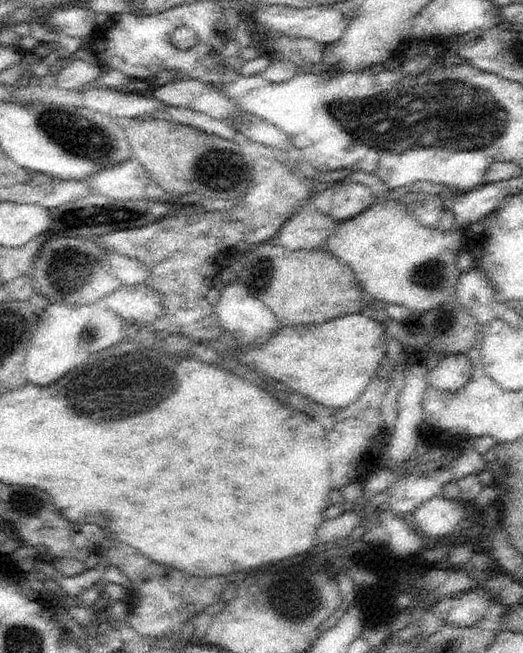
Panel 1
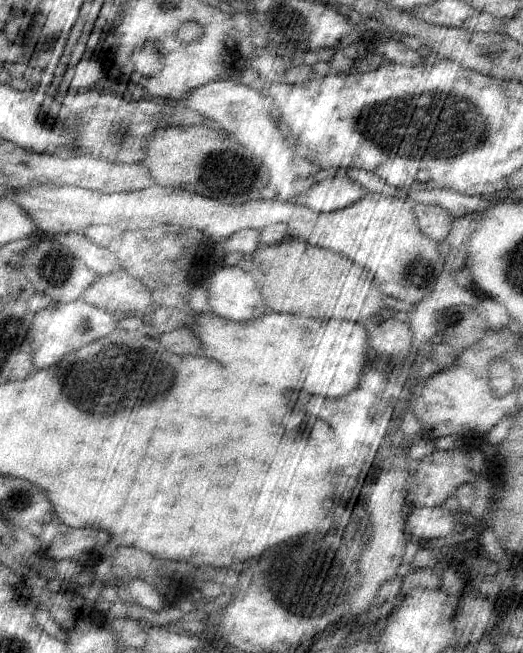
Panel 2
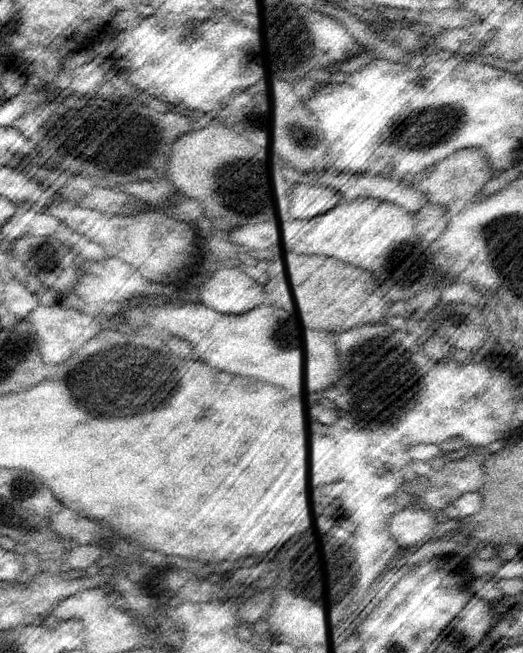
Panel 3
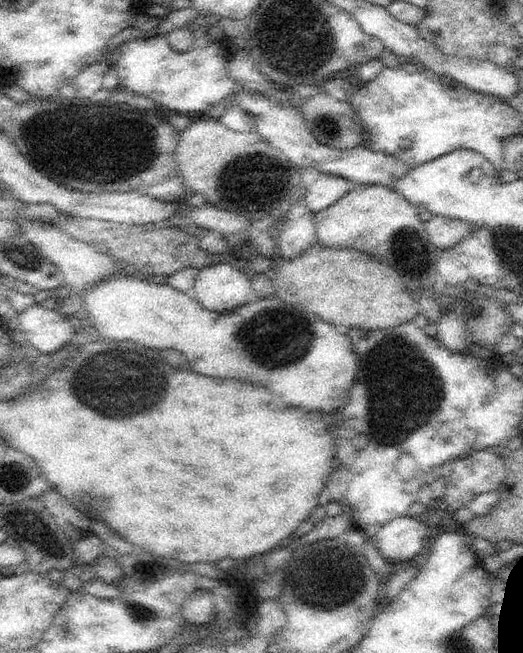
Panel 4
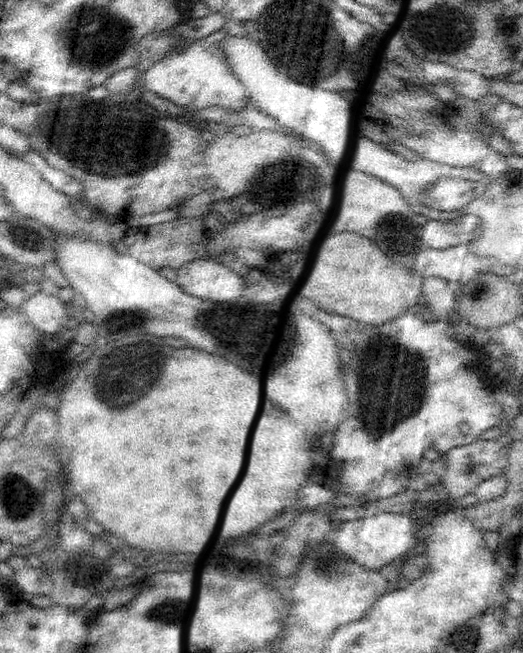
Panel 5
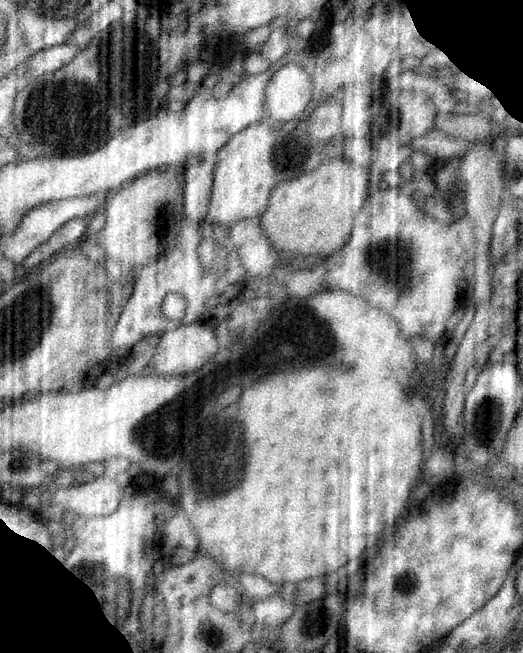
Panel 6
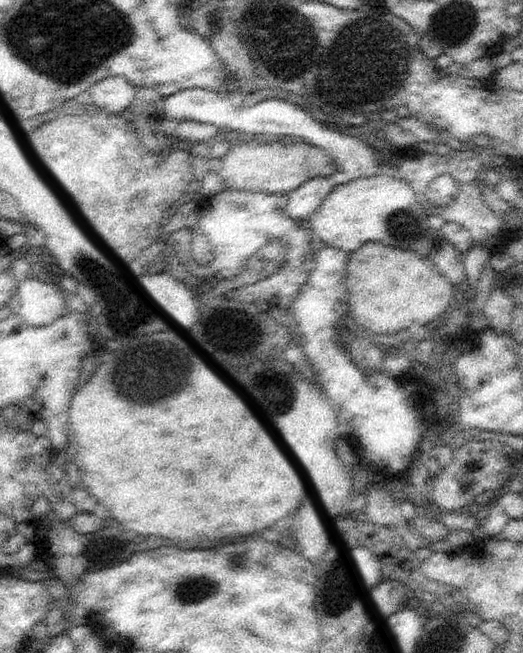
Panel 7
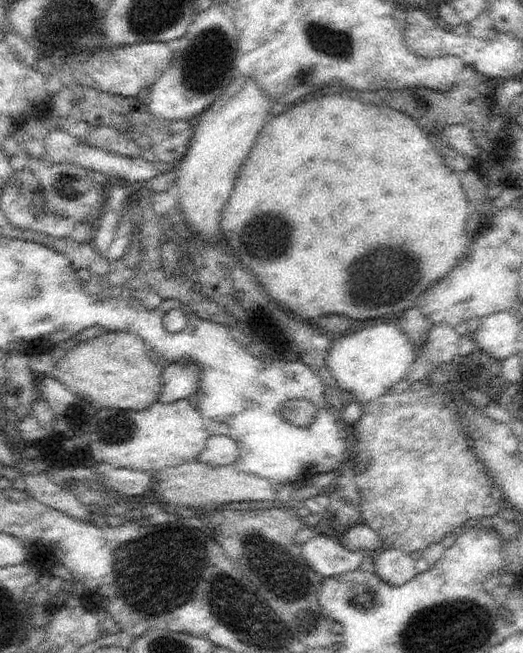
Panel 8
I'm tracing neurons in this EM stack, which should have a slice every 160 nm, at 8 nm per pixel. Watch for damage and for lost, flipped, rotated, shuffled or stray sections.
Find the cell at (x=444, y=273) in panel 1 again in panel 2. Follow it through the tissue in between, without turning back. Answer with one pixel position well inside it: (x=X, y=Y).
(x=381, y=232)

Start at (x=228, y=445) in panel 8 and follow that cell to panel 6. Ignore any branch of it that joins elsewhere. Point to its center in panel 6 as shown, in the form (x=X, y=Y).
(x=197, y=194)

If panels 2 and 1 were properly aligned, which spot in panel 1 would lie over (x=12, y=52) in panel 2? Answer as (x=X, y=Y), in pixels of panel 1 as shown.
(x=12, y=57)

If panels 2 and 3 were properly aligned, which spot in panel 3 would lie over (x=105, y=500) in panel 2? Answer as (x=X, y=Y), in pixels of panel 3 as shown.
(x=113, y=498)

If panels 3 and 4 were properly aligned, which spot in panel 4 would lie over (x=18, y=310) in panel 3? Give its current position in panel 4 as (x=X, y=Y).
(x=10, y=311)

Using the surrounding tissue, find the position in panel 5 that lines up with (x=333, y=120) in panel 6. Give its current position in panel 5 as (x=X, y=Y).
(x=451, y=239)

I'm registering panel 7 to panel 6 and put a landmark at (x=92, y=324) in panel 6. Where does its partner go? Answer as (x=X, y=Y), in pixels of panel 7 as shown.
(x=139, y=209)

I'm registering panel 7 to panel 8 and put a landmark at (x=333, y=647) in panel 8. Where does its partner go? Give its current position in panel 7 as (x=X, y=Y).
(x=188, y=14)

